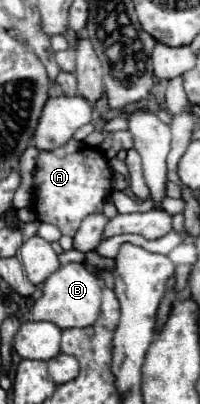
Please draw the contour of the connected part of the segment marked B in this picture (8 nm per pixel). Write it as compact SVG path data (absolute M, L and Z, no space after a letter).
M83 263L61 265L43 283L43 297L39 297L31 309L33 321L51 321L59 329L69 327L89 327L97 321L101 307L101 283L95 273L91 273Z

